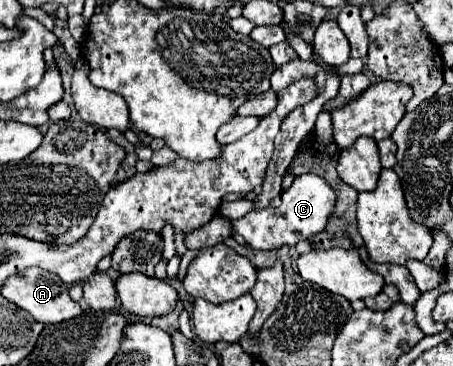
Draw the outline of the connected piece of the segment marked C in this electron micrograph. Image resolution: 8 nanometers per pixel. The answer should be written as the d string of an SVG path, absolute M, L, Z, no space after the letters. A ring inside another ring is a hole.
M301 174L295 176L295 182L287 192L281 194L281 206L279 208L265 208L259 212L251 212L243 216L241 220L233 222L233 232L241 234L245 242L257 250L279 250L283 246L295 246L301 240L311 238L313 234L319 234L325 230L327 220L333 214L335 206L335 190L319 176L315 174Z

